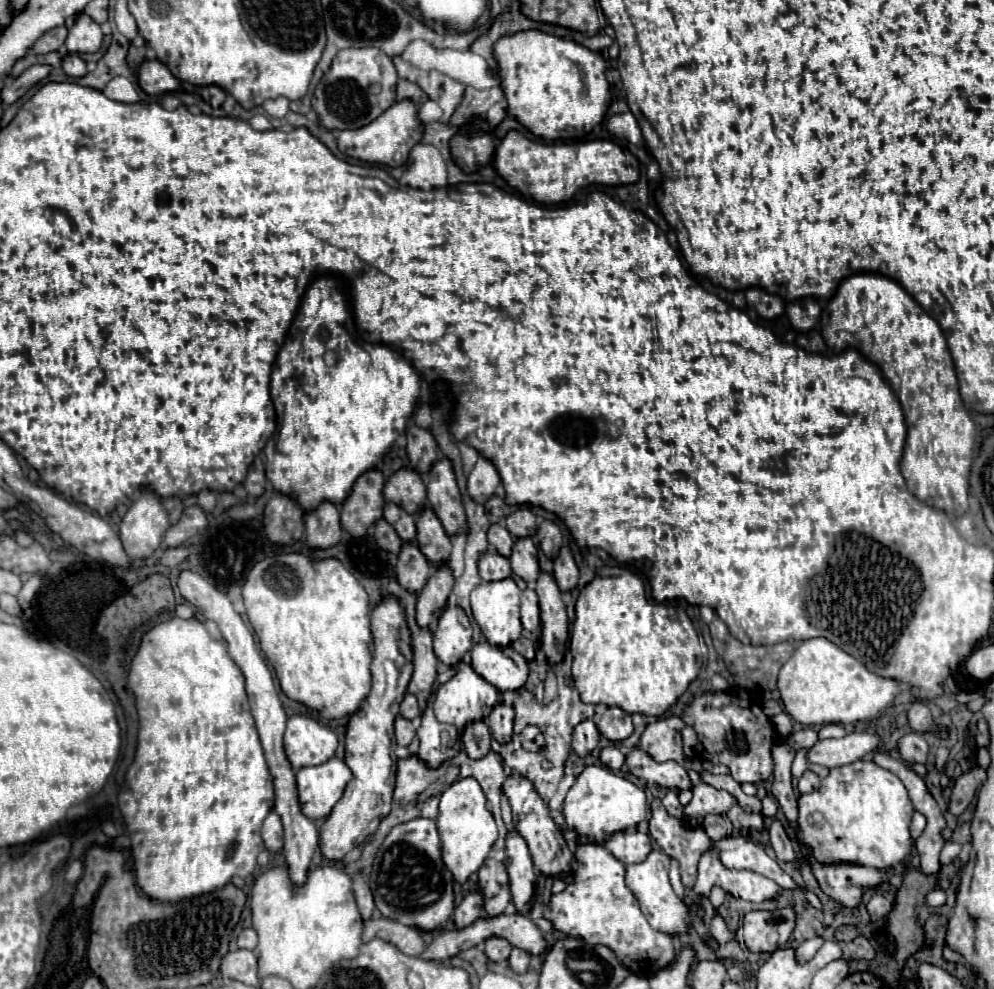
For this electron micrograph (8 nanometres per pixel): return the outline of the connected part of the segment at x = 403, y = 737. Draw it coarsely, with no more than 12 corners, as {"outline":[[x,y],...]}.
{"outline":[[401,715],[395,719],[397,745],[409,747],[415,727]]}

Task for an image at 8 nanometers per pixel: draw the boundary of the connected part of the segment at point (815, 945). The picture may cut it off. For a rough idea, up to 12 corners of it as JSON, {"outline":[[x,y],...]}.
{"outline":[[821,937],[803,941],[795,959],[807,963],[823,945]]}

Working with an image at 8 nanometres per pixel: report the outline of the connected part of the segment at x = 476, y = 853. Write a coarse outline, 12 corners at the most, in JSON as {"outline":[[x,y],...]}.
{"outline":[[459,779],[435,819],[443,863],[465,883],[497,825],[479,783]]}

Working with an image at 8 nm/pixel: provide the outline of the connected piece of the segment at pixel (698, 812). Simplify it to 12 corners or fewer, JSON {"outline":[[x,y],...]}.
{"outline":[[707,783],[693,787],[683,819],[701,825],[705,815],[725,815],[735,797]]}

